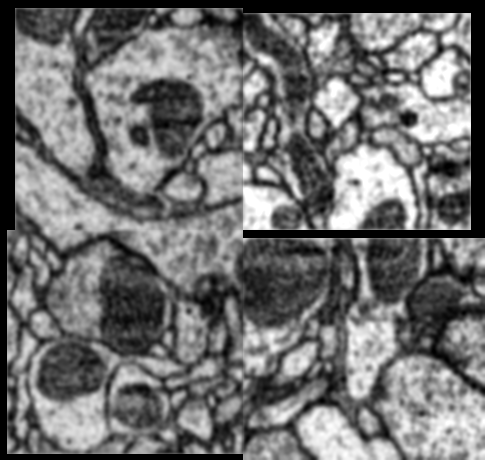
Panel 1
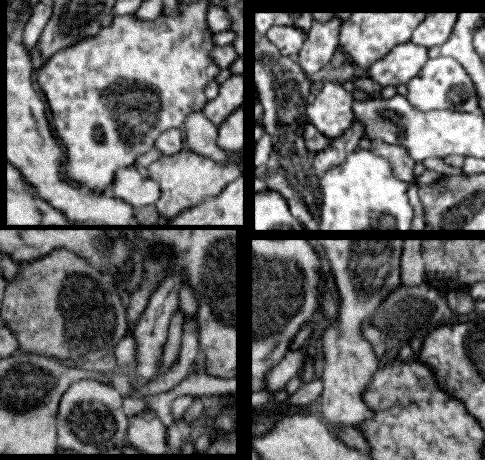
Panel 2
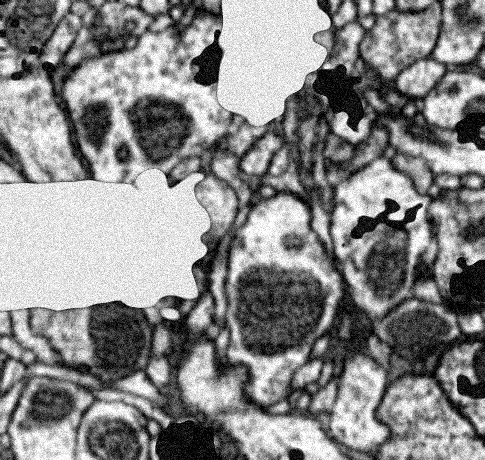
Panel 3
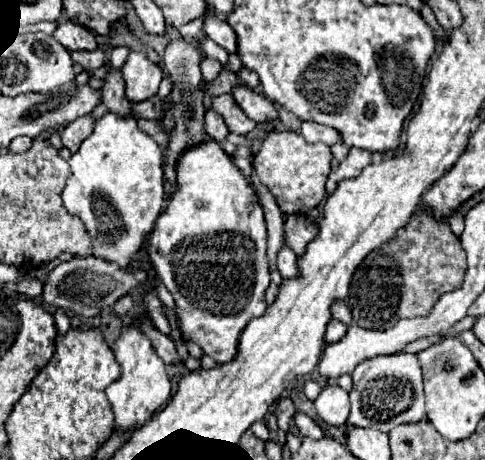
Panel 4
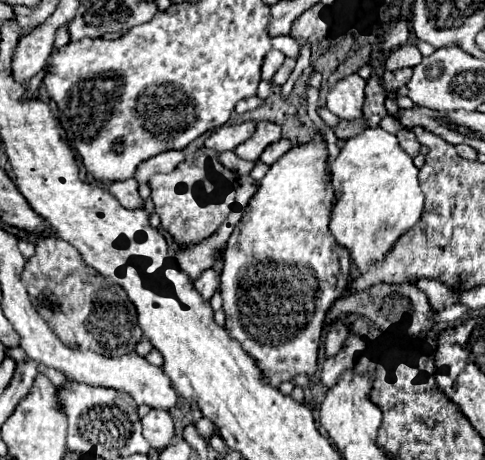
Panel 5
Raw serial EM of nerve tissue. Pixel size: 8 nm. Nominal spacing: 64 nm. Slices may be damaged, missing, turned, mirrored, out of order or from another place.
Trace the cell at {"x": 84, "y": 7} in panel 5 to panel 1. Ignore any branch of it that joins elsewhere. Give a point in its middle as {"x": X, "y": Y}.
{"x": 123, "y": 13}

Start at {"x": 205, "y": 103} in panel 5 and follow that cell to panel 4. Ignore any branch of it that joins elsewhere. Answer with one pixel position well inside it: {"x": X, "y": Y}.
{"x": 357, "y": 69}

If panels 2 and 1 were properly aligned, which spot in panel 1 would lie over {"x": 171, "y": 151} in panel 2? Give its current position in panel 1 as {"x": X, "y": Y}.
{"x": 214, "y": 148}

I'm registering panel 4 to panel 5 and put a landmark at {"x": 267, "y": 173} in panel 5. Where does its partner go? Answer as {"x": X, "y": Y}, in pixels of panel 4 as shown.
{"x": 222, "y": 147}

